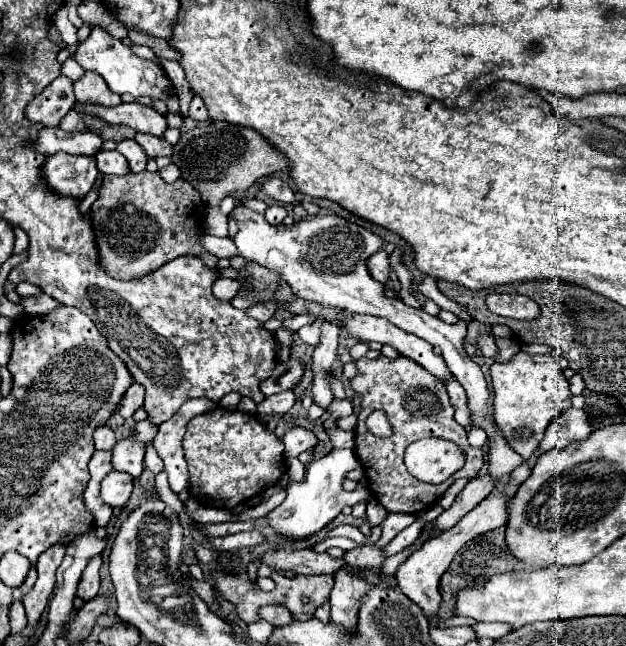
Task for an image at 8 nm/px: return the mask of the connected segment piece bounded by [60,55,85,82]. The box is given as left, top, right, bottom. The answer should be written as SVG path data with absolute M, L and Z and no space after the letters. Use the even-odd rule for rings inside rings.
M71 55L63 63L60 73L74 82L84 75L85 70L76 62L74 55Z

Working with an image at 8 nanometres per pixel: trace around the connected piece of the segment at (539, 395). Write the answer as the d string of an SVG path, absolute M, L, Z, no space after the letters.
M519 352L511 362L495 362L491 366L491 386L493 386L493 418L505 434L511 448L529 460L539 442L545 438L551 420L571 408L569 382L551 354L529 356Z

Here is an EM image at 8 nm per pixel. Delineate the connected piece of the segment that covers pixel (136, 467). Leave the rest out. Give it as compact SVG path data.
M149 418L143 422L137 422L135 434L127 440L121 440L113 448L113 470L117 472L127 472L133 478L137 478L143 470L143 456L145 456L145 446L155 438L157 434L157 424L149 424Z

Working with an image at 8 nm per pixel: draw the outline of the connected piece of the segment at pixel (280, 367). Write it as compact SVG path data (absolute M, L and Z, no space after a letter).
M289 358L287 362L279 362L275 366L271 378L267 378L263 382L263 394L271 396L271 394L279 394L279 392L293 388L299 382L301 374L303 374L303 364L299 360Z

